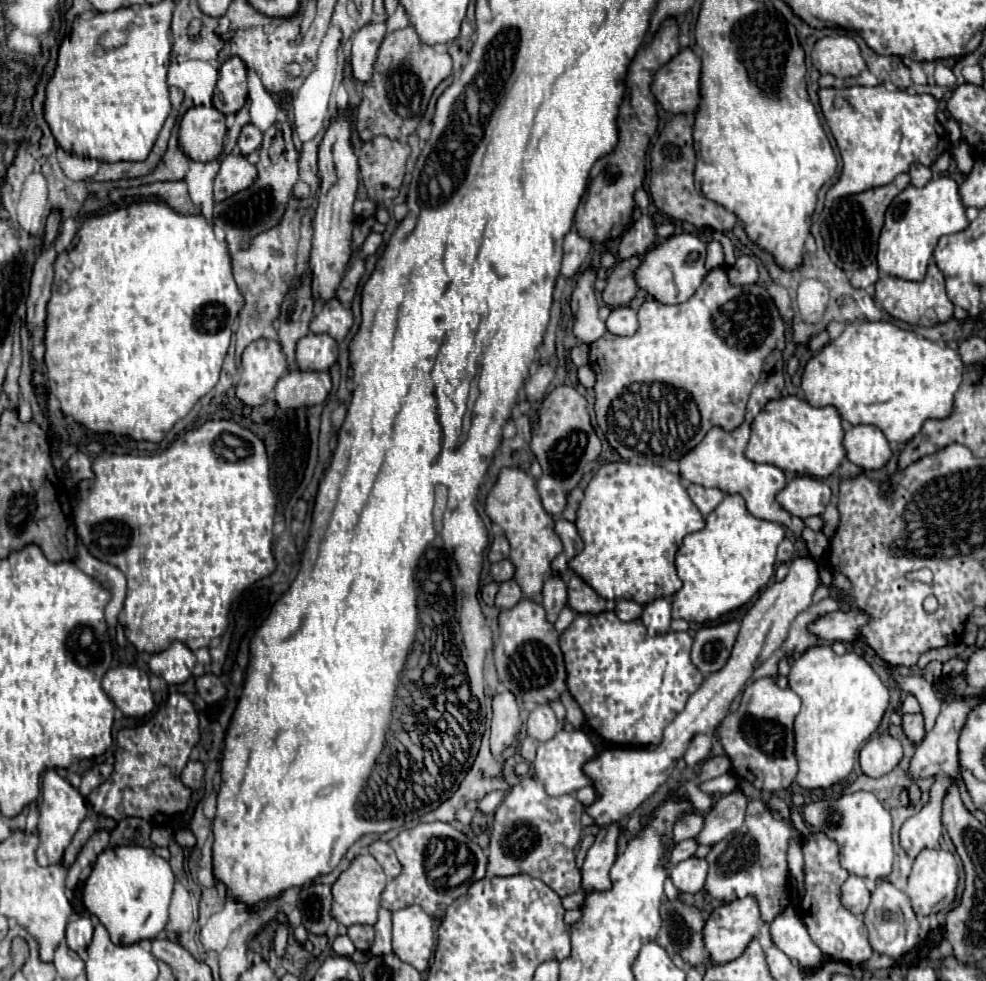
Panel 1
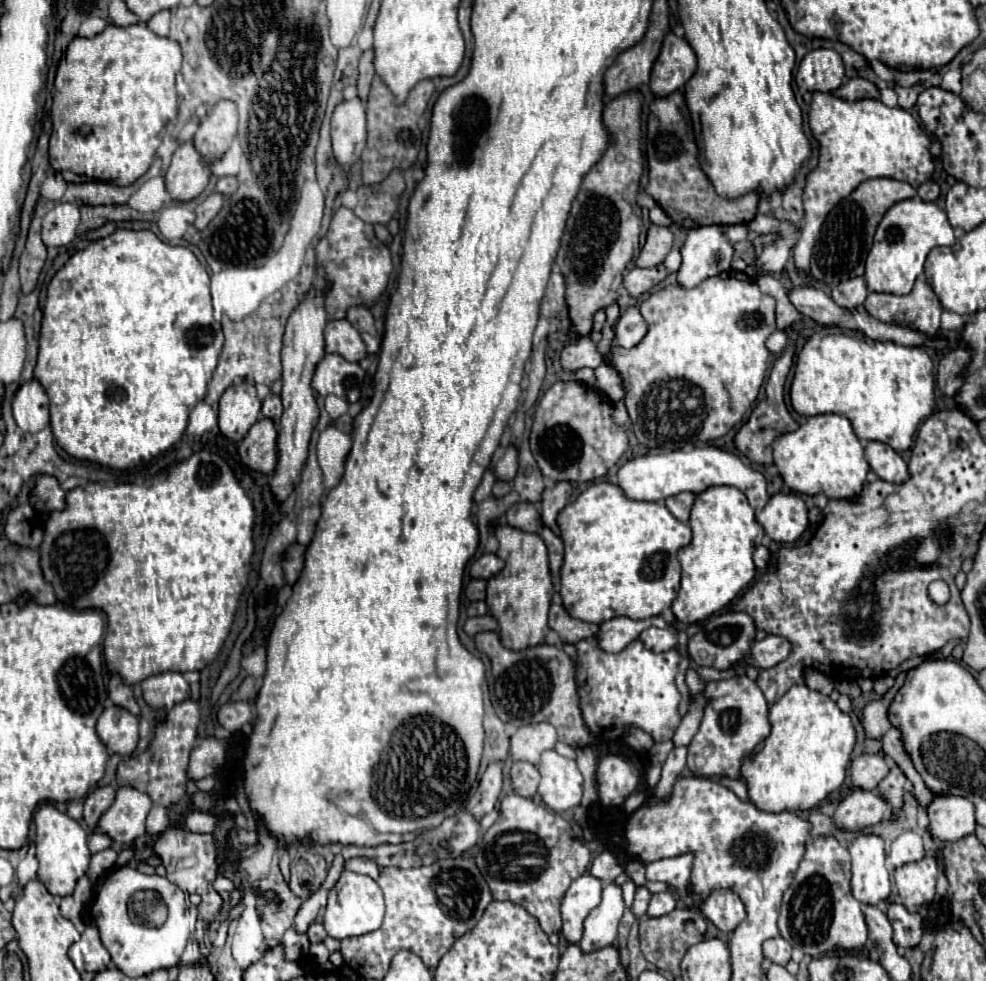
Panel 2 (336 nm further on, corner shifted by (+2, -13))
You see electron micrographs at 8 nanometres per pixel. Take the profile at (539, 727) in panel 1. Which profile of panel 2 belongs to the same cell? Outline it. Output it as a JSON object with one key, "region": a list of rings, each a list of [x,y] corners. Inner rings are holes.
{"region":[[[526,724],[520,726],[510,738],[512,760],[524,760],[530,764],[540,762],[544,750],[552,750],[556,744],[556,730],[552,724]]]}

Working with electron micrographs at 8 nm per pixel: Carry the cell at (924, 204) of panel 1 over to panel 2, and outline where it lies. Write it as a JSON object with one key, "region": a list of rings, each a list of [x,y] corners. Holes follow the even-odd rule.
{"region":[[[910,198],[894,204],[878,224],[874,246],[866,258],[866,284],[870,292],[908,294],[914,280],[924,270],[928,252],[936,246],[952,246],[954,232],[946,212],[936,202],[924,202],[922,198]]]}

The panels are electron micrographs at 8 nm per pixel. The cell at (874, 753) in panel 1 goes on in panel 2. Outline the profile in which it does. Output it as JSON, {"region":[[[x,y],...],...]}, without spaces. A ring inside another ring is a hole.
{"region":[[[862,754],[850,762],[850,780],[862,790],[876,790],[880,780],[888,774],[884,756]]]}

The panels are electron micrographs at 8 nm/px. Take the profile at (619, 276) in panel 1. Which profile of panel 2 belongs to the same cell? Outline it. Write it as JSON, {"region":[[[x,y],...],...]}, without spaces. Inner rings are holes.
{"region":[[[658,264],[654,268],[632,268],[624,276],[624,288],[628,290],[630,296],[640,298],[646,292],[650,292],[656,284],[660,284],[668,276],[666,266]]]}

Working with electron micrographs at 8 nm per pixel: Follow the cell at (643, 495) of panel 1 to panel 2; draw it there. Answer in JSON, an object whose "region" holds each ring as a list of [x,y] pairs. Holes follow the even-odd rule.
{"region":[[[600,482],[584,490],[558,514],[558,528],[564,540],[564,564],[560,570],[560,596],[572,618],[600,624],[614,616],[646,620],[670,608],[680,588],[678,548],[690,544],[690,526],[676,520],[664,502],[628,500],[616,484]]]}

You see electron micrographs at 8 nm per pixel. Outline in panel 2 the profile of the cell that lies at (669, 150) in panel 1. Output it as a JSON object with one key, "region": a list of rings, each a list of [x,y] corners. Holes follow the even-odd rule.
{"region":[[[680,90],[670,96],[656,98],[650,104],[646,126],[646,156],[648,156],[648,186],[646,192],[662,206],[668,218],[682,228],[698,228],[708,224],[748,224],[758,210],[758,192],[748,192],[740,198],[722,198],[698,164],[698,146],[692,132],[692,120],[686,110]]]}

